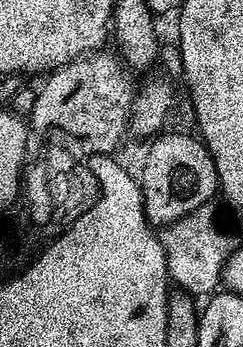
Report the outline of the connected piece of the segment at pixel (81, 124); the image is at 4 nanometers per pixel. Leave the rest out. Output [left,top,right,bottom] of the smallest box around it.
[30,49,172,157]

